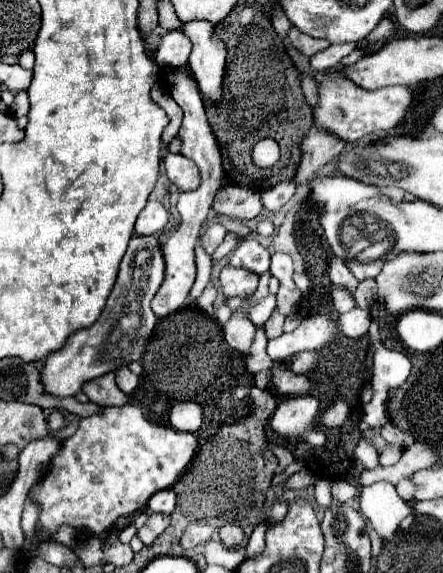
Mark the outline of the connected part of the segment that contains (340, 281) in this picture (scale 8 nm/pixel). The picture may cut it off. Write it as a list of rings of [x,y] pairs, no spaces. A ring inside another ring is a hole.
[[[337,256],[331,258],[331,282],[337,284],[337,286],[345,286],[349,288],[351,292],[357,288],[357,278],[349,272],[349,268],[345,266],[343,260],[339,260]]]

